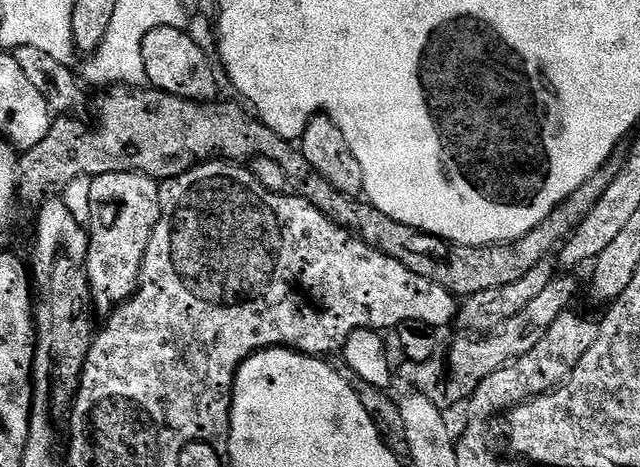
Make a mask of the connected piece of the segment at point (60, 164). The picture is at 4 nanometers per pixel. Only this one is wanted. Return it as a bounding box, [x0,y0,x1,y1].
[16,84,624,300]

